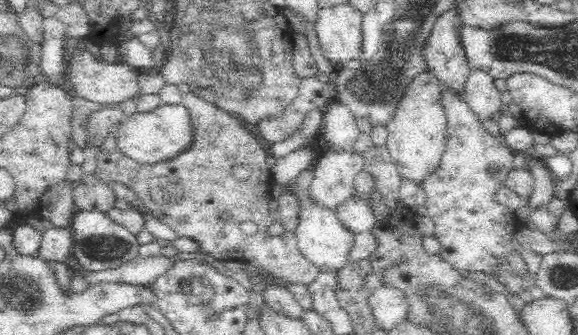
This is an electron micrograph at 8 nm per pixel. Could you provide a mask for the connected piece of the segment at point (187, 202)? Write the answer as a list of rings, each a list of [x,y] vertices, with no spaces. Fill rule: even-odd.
[[[184,93],[182,105],[189,111],[193,128],[195,128],[195,143],[189,151],[171,161],[163,161],[157,165],[145,165],[126,156],[118,147],[111,151],[100,150],[96,155],[96,170],[91,175],[83,174],[79,181],[74,182],[72,198],[77,211],[108,212],[113,208],[116,198],[109,183],[121,183],[129,187],[137,195],[143,205],[151,213],[177,233],[178,237],[190,237],[199,245],[199,252],[211,256],[216,260],[247,262],[257,269],[263,269],[273,279],[281,279],[287,284],[310,285],[320,274],[320,271],[301,254],[297,239],[285,239],[279,235],[269,235],[269,227],[279,219],[278,211],[271,211],[269,200],[275,195],[275,186],[271,177],[271,170],[267,168],[265,159],[268,155],[265,144],[256,135],[255,131],[239,117],[229,114],[216,105],[207,102],[194,93]],[[235,165],[242,165],[250,169],[250,174],[243,179],[233,174]],[[229,211],[230,219],[223,219],[220,214]]]

